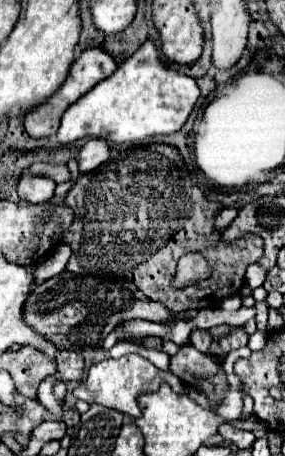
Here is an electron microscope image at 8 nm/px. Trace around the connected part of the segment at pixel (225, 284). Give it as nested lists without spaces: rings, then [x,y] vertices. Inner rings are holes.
[[[144,145],[120,151],[114,159],[106,161],[98,169],[82,175],[68,191],[66,207],[74,211],[74,221],[60,233],[58,245],[66,243],[72,247],[72,257],[66,265],[70,273],[86,275],[114,275],[126,277],[134,283],[148,299],[164,303],[170,311],[180,313],[184,309],[204,309],[218,305],[226,295],[238,295],[244,285],[246,267],[256,263],[262,255],[262,239],[256,235],[244,235],[242,239],[226,245],[220,241],[220,231],[214,231],[214,215],[220,213],[216,203],[208,203],[202,189],[192,181],[178,149],[170,145]],[[186,253],[204,253],[212,269],[212,277],[202,279],[186,289],[174,289],[176,263]]]

